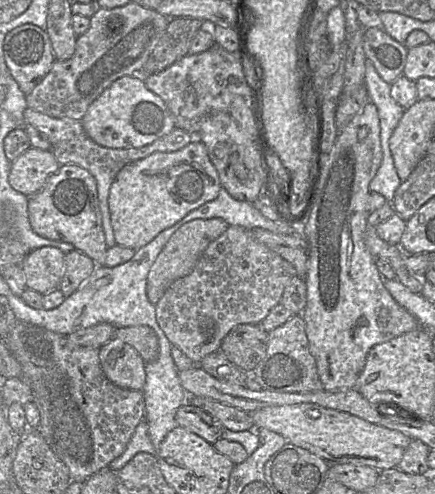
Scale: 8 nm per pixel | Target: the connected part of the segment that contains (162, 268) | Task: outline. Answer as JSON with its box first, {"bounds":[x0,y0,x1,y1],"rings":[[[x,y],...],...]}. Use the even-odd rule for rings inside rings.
{"bounds":[146,218,229,305],"rings":[[[220,218],[193,219],[178,228],[165,244],[152,264],[146,285],[146,295],[150,303],[156,305],[168,287],[177,279],[191,273],[207,246],[217,239],[229,225]]]}

